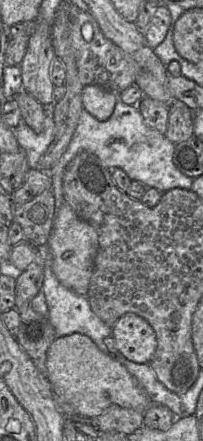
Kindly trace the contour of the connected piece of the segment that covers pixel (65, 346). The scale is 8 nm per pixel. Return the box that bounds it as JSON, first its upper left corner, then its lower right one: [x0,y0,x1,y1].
[46,334,152,417]

